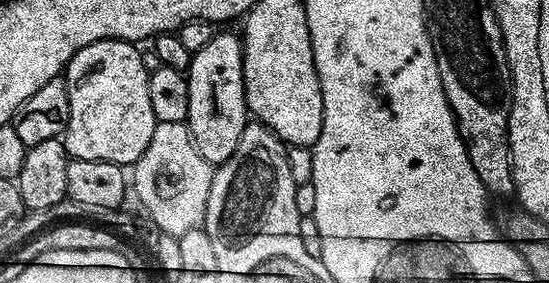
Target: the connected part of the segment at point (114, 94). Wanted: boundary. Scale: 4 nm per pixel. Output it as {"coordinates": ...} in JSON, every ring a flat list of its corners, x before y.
{"coordinates":[[102,39,85,45,67,62,65,82,69,93,69,121,61,138,70,158,134,165,141,153,145,153,156,121,153,105,149,102,149,67,143,64,135,47,138,46,134,42,125,39]]}

